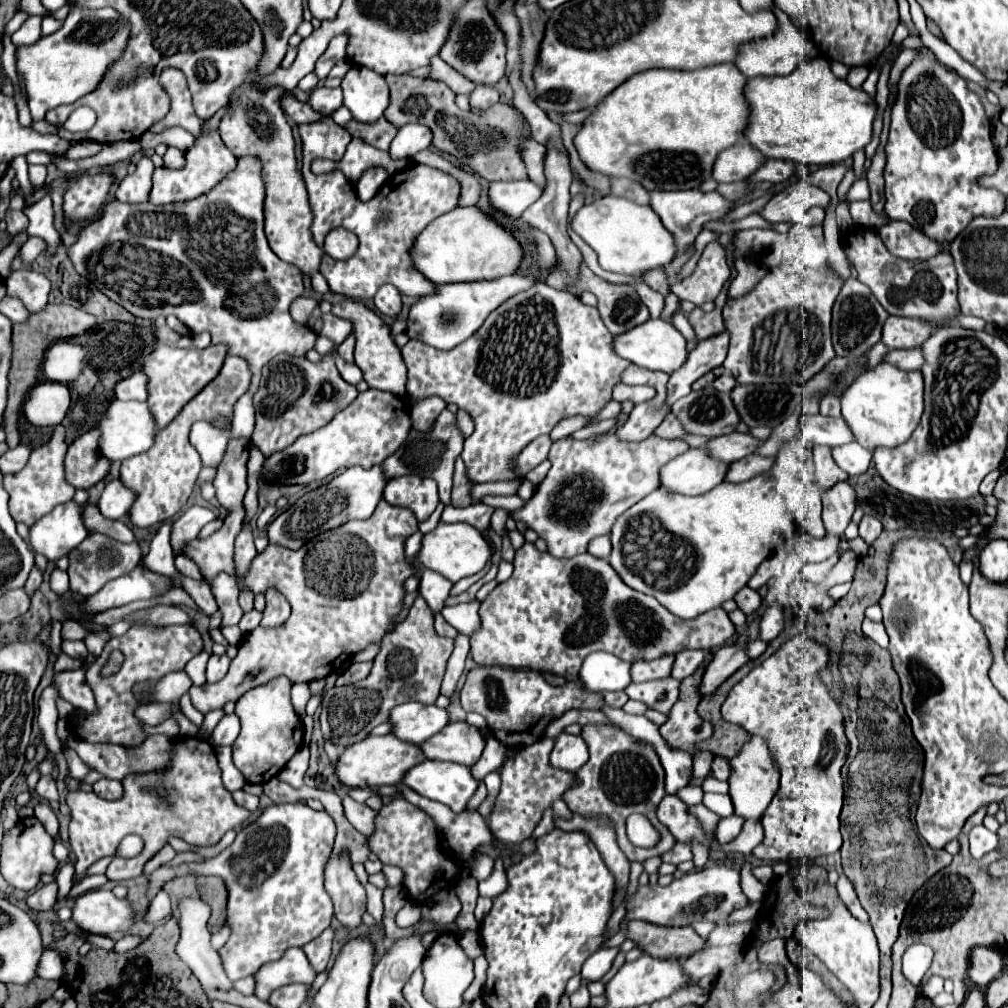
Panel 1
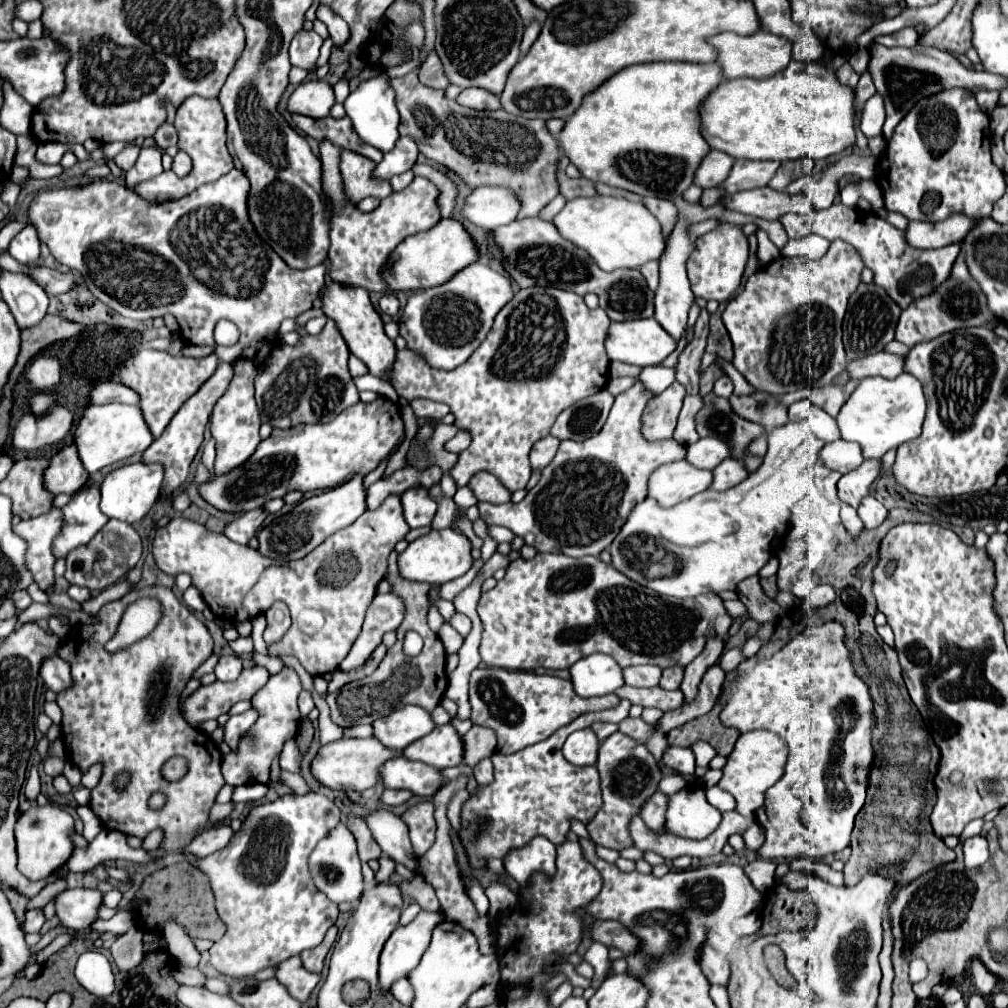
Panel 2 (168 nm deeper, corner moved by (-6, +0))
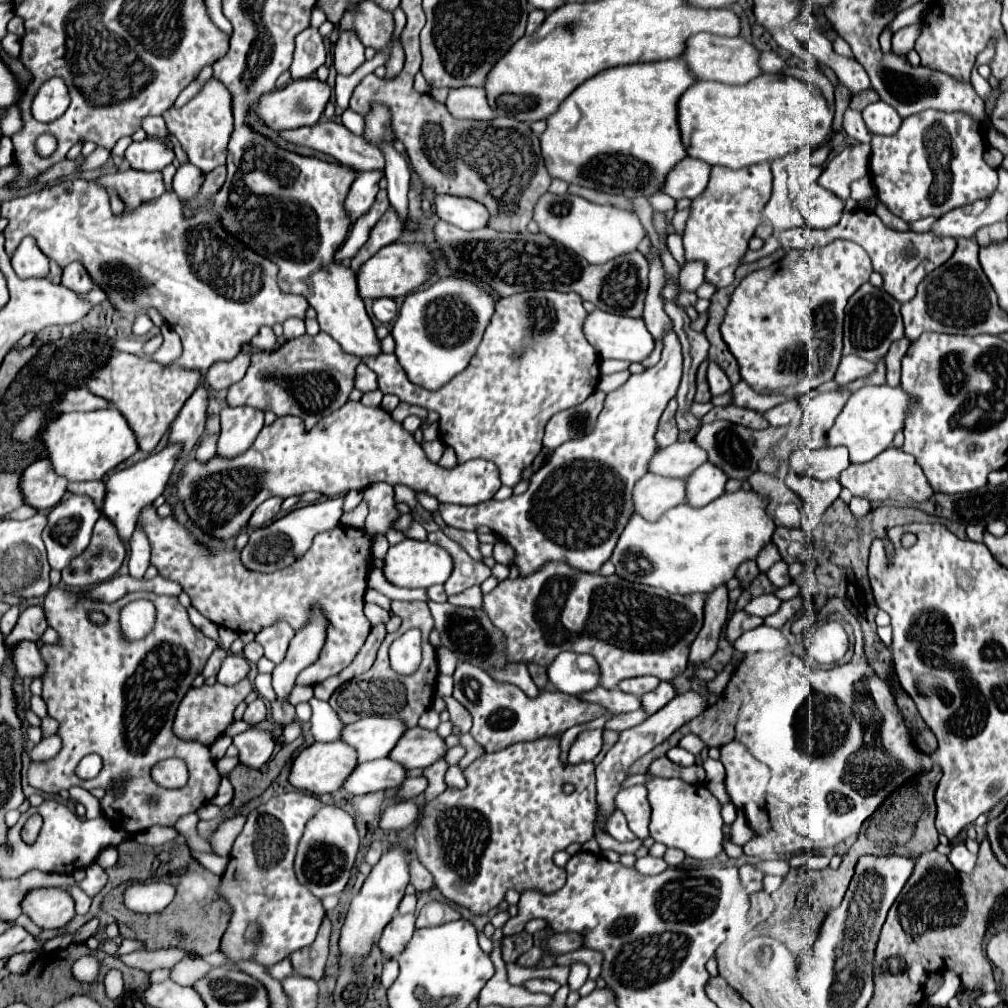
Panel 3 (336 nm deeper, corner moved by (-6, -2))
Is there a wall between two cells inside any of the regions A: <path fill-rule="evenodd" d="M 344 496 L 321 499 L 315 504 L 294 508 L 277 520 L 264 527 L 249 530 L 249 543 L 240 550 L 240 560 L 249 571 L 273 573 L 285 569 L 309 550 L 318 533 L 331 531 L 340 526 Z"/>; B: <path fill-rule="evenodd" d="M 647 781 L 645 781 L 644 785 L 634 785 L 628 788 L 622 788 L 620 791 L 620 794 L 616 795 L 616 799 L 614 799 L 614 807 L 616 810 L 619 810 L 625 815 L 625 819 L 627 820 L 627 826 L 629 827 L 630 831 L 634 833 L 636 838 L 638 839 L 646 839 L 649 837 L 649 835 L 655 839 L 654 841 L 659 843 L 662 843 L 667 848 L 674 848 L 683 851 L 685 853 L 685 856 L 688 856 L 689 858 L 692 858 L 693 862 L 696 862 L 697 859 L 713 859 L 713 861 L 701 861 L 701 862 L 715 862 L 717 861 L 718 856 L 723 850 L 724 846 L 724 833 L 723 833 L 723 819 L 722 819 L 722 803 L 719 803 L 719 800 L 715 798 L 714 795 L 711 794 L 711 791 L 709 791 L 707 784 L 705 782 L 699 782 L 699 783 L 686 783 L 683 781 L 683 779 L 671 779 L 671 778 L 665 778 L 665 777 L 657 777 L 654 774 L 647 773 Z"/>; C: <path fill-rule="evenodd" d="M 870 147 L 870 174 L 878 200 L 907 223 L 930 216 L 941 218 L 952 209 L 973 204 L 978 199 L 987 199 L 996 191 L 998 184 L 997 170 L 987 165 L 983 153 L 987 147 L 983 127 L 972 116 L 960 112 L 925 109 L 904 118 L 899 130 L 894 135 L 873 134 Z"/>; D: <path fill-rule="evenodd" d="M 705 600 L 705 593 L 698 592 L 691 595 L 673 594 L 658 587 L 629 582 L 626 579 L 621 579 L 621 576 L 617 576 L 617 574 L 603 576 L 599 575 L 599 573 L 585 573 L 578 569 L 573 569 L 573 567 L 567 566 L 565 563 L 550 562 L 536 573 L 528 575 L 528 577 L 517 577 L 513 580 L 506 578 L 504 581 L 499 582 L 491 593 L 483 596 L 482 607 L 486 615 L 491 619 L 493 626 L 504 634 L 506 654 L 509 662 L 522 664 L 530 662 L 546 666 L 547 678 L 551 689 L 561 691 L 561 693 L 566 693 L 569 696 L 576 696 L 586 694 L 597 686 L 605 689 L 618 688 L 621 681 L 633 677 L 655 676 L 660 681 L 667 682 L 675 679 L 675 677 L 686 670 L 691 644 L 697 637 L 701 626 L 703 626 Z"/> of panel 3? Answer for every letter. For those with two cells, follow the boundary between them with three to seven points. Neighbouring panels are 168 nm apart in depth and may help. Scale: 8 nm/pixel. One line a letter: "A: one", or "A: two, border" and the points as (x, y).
A: one
B: two, border (644, 785), (646, 798), (650, 806), (647, 826), (650, 834)
C: one
D: two, border (546, 666), (565, 650), (587, 653), (595, 660), (599, 667), (598, 685)

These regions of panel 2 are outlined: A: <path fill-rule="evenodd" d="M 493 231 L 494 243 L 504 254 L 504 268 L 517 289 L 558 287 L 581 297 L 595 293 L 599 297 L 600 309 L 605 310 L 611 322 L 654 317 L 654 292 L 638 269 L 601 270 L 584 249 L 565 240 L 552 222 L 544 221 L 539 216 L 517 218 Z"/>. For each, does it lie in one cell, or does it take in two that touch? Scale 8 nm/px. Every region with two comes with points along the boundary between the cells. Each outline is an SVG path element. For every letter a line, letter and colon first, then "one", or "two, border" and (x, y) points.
A: one

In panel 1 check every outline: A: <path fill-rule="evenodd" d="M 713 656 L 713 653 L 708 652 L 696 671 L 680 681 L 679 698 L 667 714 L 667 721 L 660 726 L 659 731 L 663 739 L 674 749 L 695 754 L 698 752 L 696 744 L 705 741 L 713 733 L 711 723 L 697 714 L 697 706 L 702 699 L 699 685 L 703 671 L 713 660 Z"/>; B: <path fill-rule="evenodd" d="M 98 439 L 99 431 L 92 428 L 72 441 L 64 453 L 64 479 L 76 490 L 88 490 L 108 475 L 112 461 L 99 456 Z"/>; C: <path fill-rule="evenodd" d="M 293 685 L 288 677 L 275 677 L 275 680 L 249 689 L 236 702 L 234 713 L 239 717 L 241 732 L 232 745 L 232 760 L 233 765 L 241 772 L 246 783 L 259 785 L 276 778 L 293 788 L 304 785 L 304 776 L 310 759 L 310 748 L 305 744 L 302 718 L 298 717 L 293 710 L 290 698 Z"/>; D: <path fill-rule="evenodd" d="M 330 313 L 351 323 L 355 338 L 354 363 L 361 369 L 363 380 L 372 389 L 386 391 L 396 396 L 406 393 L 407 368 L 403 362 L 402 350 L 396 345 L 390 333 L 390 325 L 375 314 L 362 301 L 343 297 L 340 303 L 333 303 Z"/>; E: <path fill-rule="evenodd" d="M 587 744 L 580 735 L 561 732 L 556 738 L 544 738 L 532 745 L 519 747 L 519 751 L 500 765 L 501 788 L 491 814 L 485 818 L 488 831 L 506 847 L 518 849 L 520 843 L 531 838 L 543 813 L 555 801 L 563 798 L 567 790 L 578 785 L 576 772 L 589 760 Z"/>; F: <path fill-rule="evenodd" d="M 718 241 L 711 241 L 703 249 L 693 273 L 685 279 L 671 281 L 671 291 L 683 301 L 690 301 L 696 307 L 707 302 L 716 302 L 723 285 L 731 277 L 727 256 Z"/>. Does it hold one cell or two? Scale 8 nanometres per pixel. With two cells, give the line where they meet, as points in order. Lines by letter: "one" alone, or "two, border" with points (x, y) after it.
A: one
B: one
C: two, border (305, 744), (286, 761), (278, 771), (276, 778)
D: one
E: two, border (556, 738), (549, 753), (549, 761), (554, 766), (575, 772)
F: one

